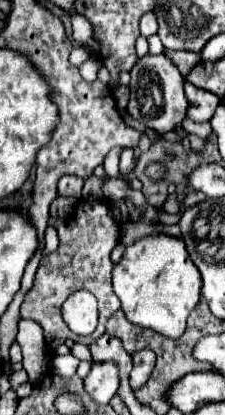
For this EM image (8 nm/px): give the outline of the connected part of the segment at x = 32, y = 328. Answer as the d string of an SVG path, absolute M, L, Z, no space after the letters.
M19 320L17 330L17 344L23 350L23 368L29 374L29 382L39 382L47 370L49 370L49 354L47 354L47 342L43 336L43 328L35 320Z

